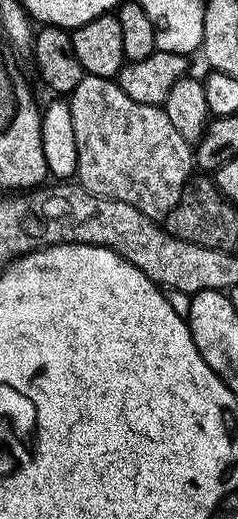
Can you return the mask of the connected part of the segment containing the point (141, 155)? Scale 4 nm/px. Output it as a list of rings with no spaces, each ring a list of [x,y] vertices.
[[[88,76],[75,88],[68,99],[71,108],[71,120],[75,120],[75,144],[79,152],[77,161],[77,178],[87,193],[107,200],[122,201],[132,208],[137,208],[143,216],[153,218],[161,224],[179,204],[185,187],[194,177],[195,150],[179,131],[173,127],[171,120],[159,106],[137,104],[123,92],[116,81],[108,78],[90,78]]]

